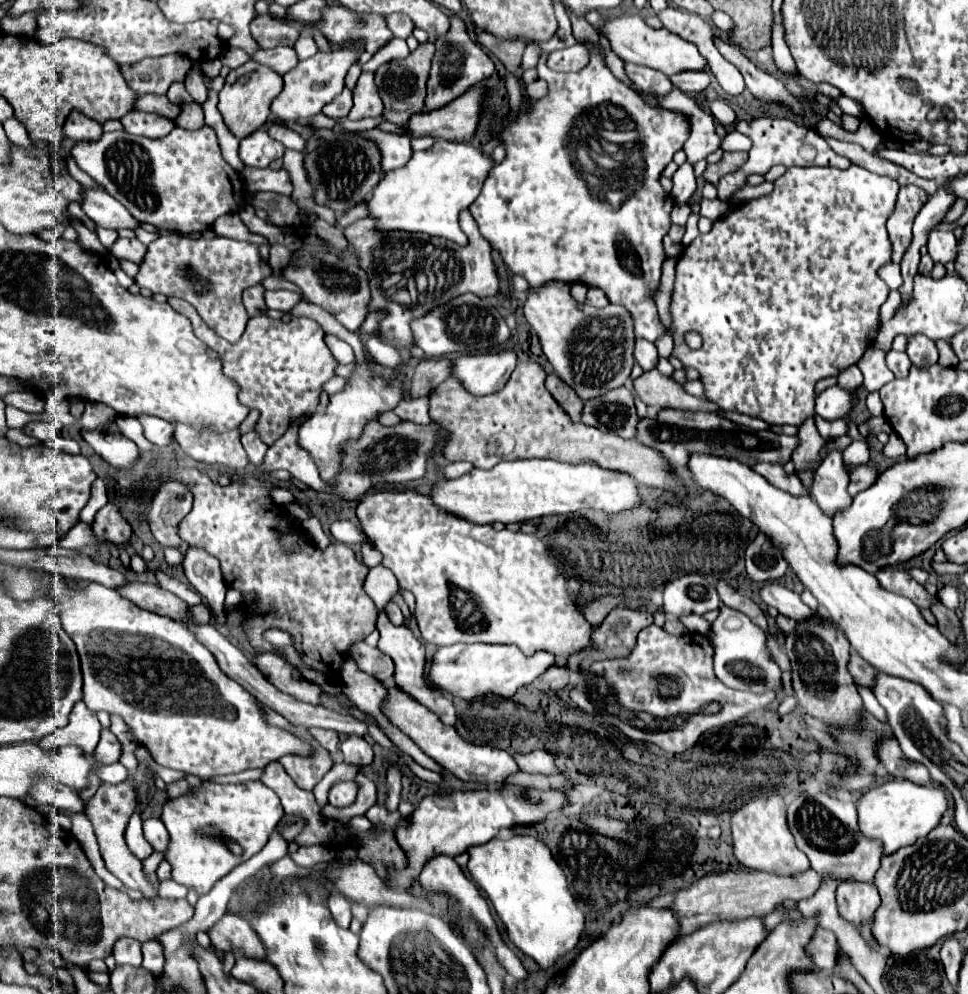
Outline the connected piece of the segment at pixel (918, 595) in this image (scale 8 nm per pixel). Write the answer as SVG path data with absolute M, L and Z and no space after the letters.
M889 568L889 570L879 570L875 576L877 576L881 588L909 598L919 608L929 608L929 604L933 602L933 596L929 596L925 586L921 586L917 580L913 580L907 570Z

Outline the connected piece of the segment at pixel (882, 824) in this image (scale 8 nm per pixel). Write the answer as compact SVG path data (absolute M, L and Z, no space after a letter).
M891 780L877 788L871 788L861 794L857 806L861 834L869 836L871 840L879 840L883 844L883 854L893 854L931 832L939 824L939 818L945 810L947 798L943 790L917 786L909 780Z

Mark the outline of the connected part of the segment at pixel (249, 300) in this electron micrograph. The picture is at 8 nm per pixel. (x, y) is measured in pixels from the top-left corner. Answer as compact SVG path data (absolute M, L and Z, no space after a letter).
M253 286L243 292L243 304L251 316L261 316L267 312L263 294L265 294L265 288L261 288L261 286Z

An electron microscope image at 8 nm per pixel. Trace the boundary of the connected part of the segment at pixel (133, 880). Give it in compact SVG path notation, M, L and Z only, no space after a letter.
M127 782L125 784L101 784L101 788L97 790L97 794L91 798L91 802L87 806L87 818L93 822L95 836L101 846L101 856L105 860L107 870L113 876L117 876L127 888L141 890L147 900L155 900L159 896L157 896L157 890L153 888L153 884L143 874L143 862L125 844L125 828L129 824L129 818L131 818L135 806L137 806L135 790L131 788L131 784L127 784Z

